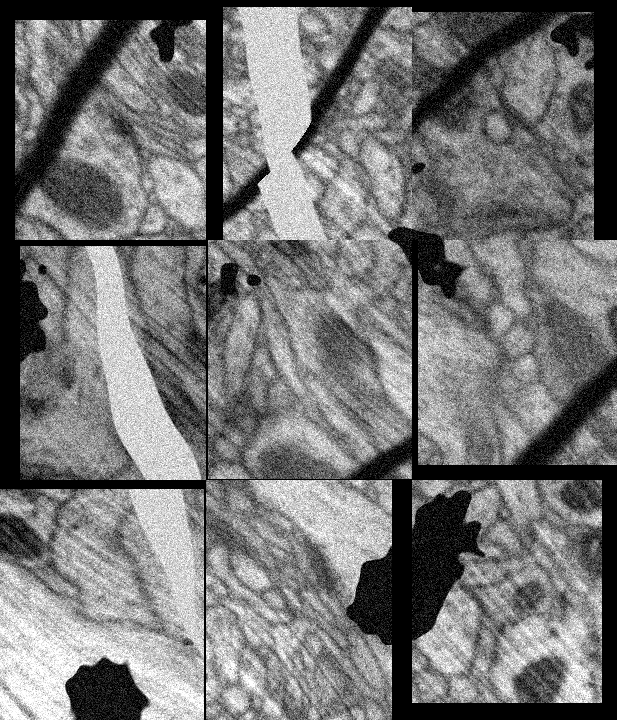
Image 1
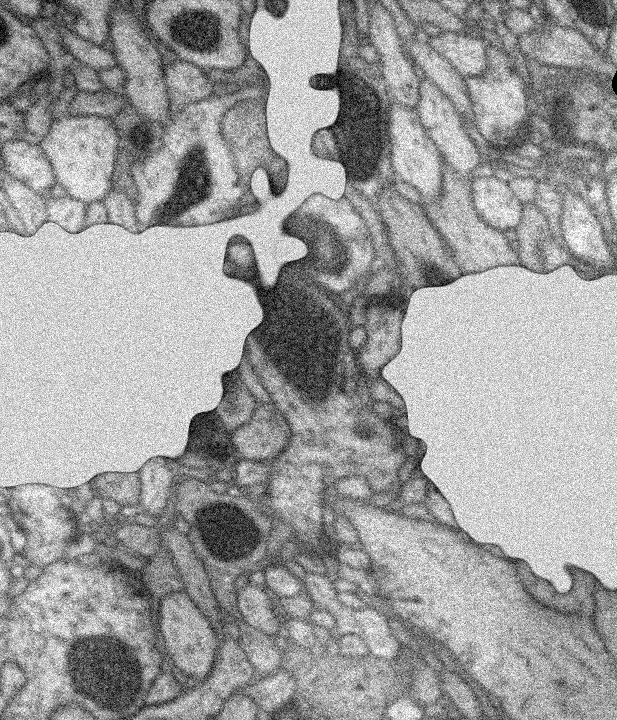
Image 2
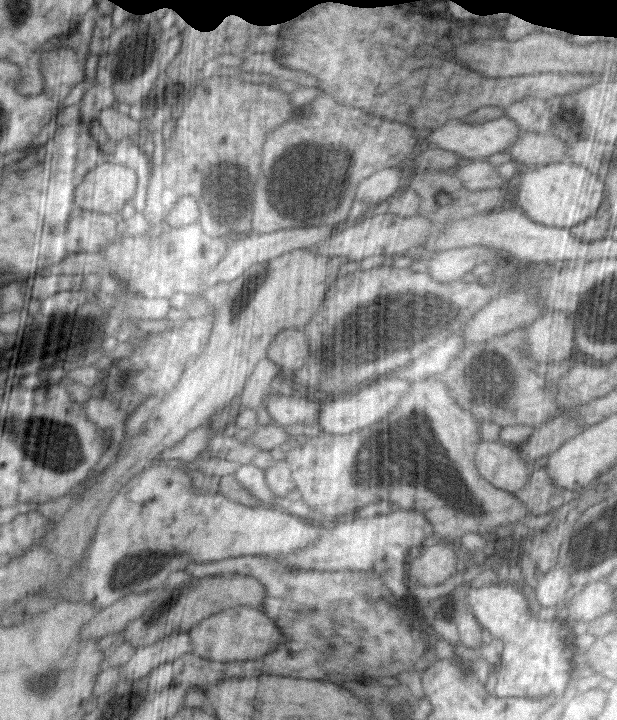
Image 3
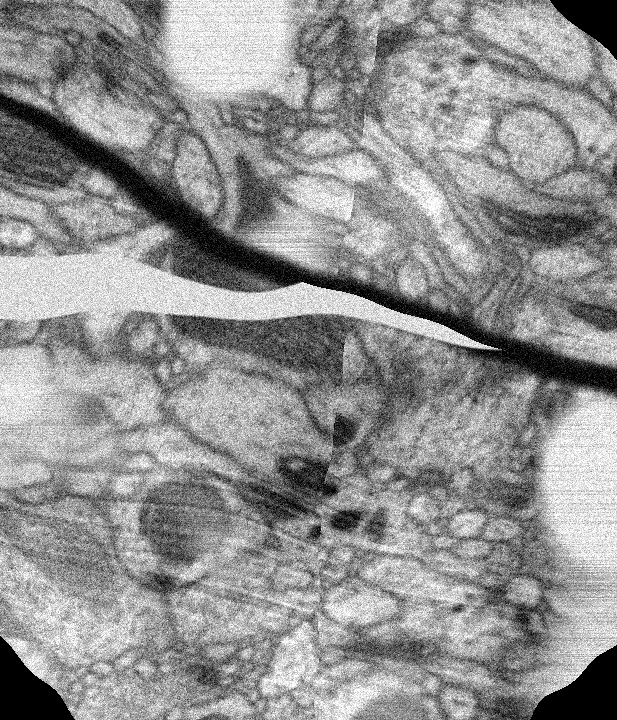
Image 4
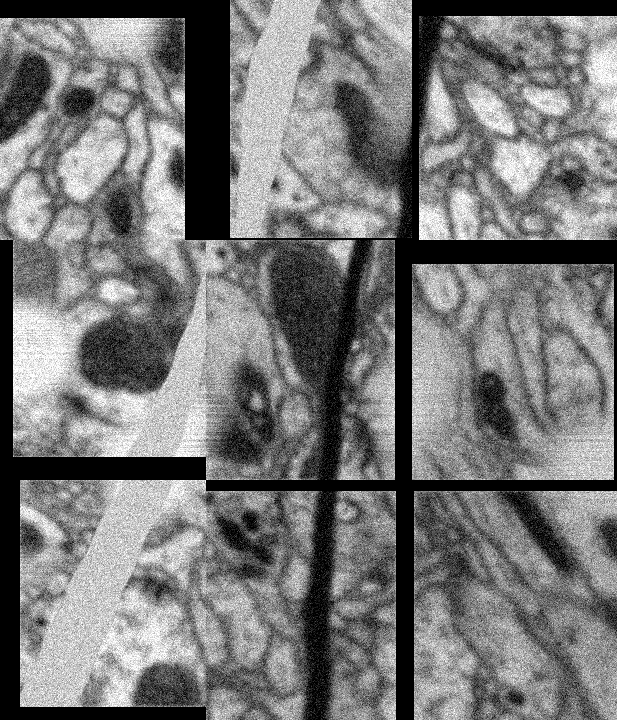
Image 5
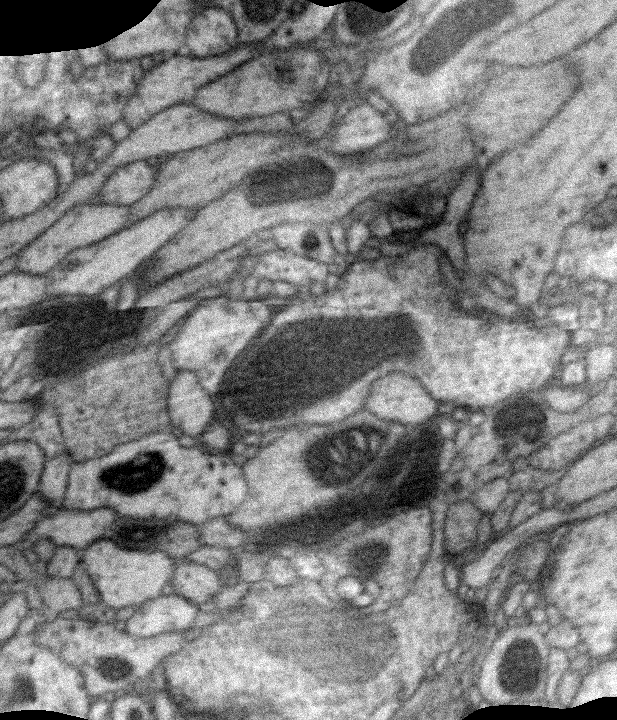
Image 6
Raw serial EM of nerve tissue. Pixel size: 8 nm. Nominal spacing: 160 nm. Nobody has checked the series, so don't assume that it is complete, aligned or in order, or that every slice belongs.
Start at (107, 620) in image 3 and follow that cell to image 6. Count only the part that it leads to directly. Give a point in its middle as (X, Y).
(364, 126)

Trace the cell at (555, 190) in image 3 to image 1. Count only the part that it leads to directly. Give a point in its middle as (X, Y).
(446, 622)

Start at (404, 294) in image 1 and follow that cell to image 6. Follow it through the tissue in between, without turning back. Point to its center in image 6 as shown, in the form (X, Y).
(82, 224)

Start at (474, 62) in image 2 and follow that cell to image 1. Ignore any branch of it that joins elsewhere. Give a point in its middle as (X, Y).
(243, 92)

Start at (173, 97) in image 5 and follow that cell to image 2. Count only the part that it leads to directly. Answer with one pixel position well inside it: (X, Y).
(187, 83)

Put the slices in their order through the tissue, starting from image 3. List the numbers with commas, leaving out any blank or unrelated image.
3, 4, 5, 6, 2, 1

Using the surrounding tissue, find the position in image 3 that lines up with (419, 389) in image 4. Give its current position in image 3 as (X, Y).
(214, 379)

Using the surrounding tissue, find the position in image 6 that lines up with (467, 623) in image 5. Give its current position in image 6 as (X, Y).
(542, 217)

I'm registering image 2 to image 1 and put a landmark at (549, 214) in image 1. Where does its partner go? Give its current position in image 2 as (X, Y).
(378, 456)

